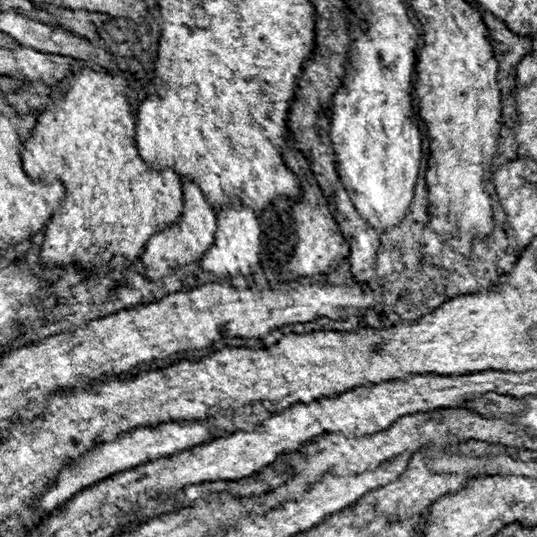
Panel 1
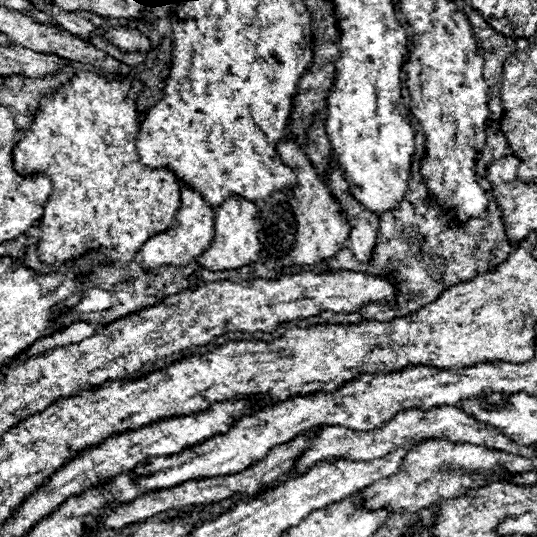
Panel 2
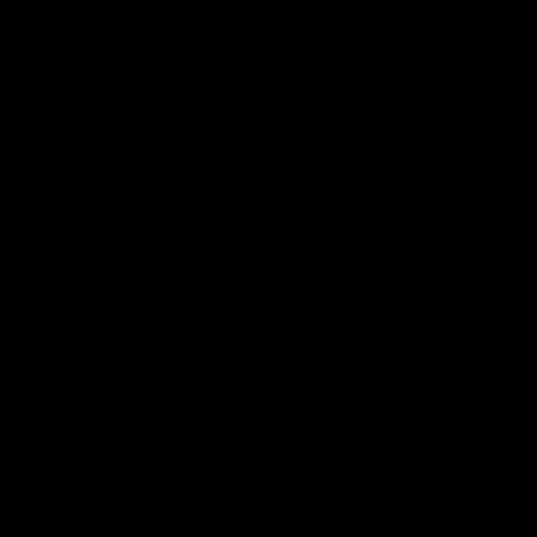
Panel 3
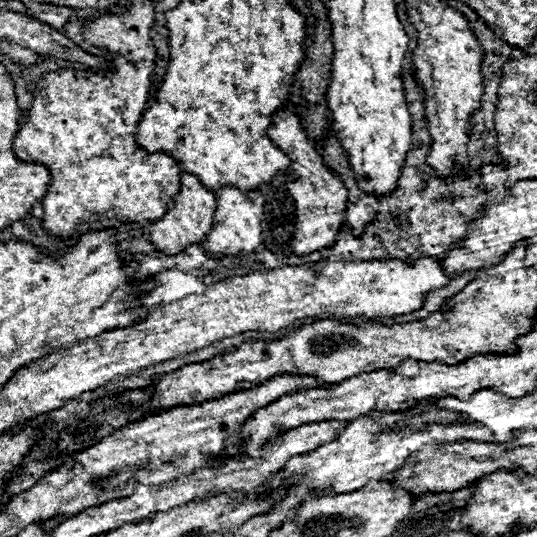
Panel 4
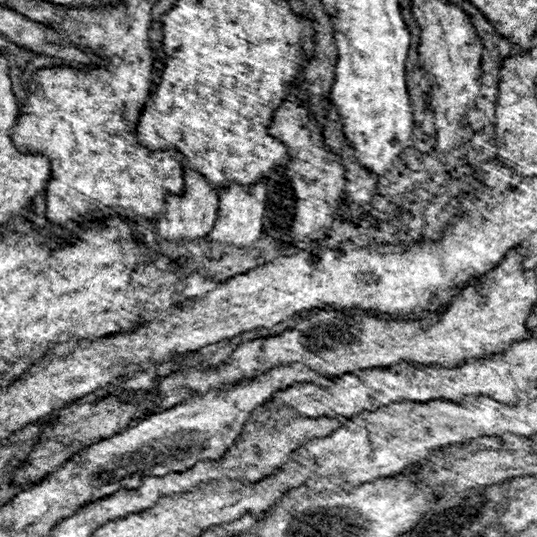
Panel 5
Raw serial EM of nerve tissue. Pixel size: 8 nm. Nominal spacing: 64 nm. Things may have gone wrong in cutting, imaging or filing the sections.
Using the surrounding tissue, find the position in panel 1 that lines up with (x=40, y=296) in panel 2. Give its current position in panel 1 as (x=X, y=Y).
(x=38, y=288)

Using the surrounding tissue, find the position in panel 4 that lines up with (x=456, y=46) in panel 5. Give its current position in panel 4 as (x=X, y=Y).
(x=455, y=50)

